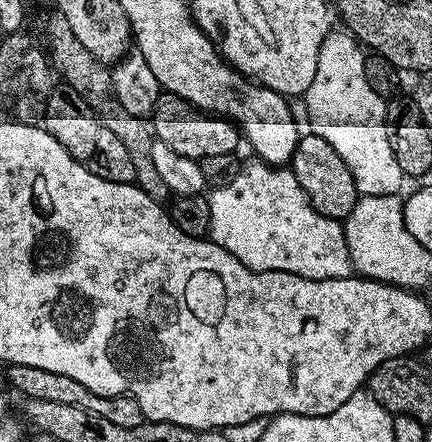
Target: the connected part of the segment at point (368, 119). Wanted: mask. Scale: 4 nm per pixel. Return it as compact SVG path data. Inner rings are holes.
M330 30L319 49L315 78L303 96L310 118L309 129L342 157L355 177L360 196L396 195L402 190L405 176L391 153L386 127L387 101L371 89L365 78L365 56L360 43L347 31Z

